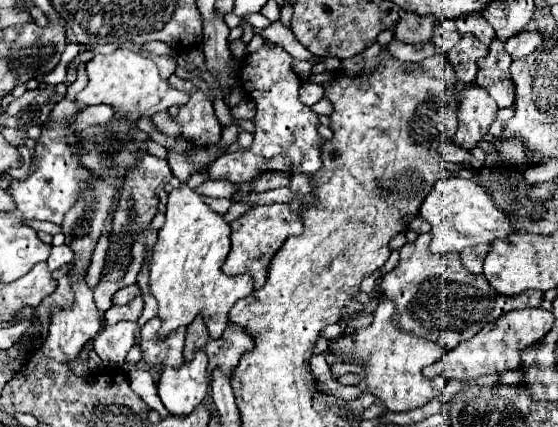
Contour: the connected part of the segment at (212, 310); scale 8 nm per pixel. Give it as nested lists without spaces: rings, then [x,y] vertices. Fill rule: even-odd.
[[[186,183],[168,195],[166,221],[158,231],[154,255],[148,265],[150,295],[158,301],[158,317],[162,321],[158,337],[172,335],[178,327],[188,327],[198,315],[204,319],[208,335],[220,339],[228,325],[228,309],[252,293],[252,277],[228,277],[220,273],[224,257],[230,251],[230,227],[222,215],[214,213],[202,197]]]

